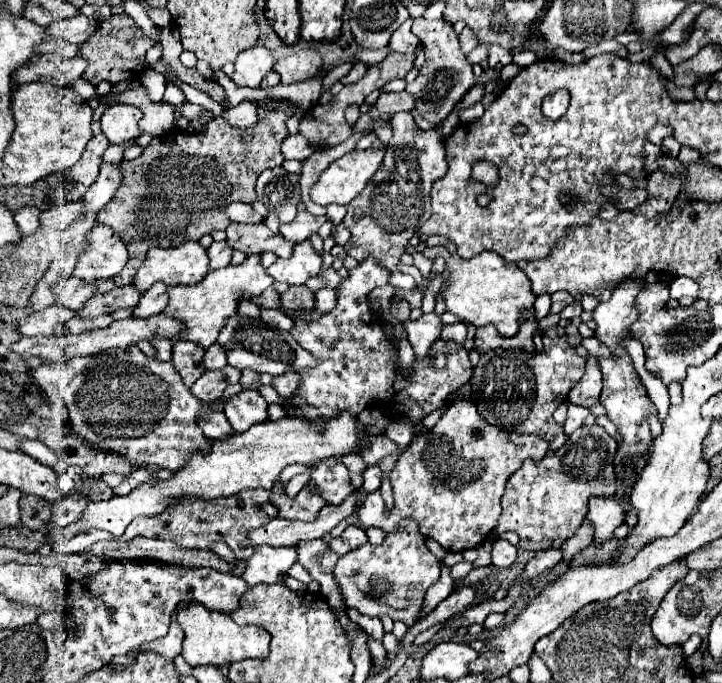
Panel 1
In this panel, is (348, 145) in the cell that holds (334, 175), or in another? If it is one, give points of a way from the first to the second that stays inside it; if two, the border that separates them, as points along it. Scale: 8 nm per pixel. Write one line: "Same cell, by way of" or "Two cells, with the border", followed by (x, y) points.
Two cells, with the border (316, 182), (331, 162), (338, 160), (343, 154), (347, 154), (347, 152), (351, 152), (351, 150), (356, 148)

